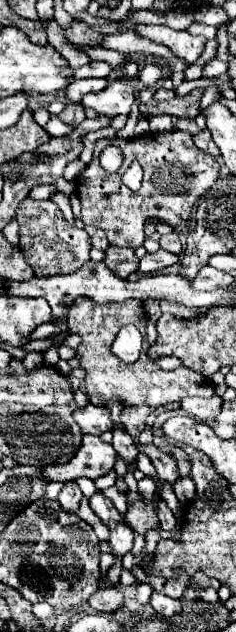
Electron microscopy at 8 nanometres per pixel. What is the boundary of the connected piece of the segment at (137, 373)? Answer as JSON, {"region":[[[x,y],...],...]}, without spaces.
{"region":[[[79,297],[70,307],[68,315],[68,328],[72,333],[83,337],[79,349],[77,349],[77,357],[81,361],[81,367],[87,371],[85,375],[85,385],[87,385],[87,393],[89,393],[89,401],[93,405],[105,405],[107,399],[121,399],[123,403],[123,423],[125,429],[131,437],[139,437],[139,433],[145,429],[145,419],[161,405],[165,403],[173,403],[173,401],[181,401],[187,395],[195,395],[195,397],[213,397],[215,391],[209,385],[209,381],[187,369],[187,367],[179,367],[173,371],[163,371],[157,363],[153,363],[151,359],[147,359],[147,349],[149,343],[145,339],[143,343],[143,351],[141,357],[135,363],[123,363],[113,351],[111,345],[119,333],[119,329],[123,325],[135,325],[139,331],[145,331],[147,325],[147,313],[143,309],[143,303],[139,299],[129,299],[125,303],[93,303],[89,299]]]}

